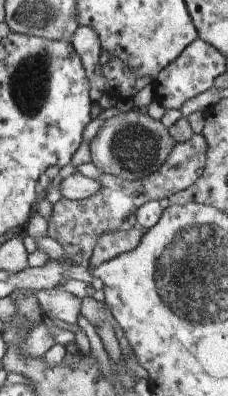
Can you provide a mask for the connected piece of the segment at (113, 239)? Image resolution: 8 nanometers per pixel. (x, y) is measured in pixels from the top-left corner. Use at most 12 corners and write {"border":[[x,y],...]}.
{"border":[[128,226],[107,232],[90,261],[99,267],[133,251],[144,235]]}

